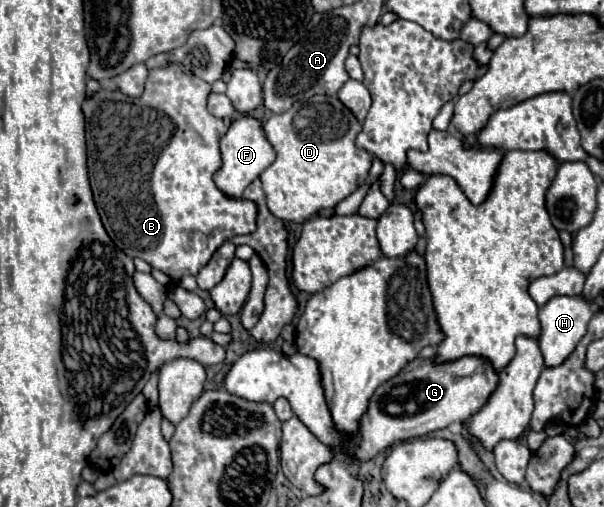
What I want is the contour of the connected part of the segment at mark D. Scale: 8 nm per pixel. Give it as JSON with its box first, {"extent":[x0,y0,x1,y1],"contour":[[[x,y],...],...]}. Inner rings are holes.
{"extent":[260,96,372,222],"contour":[[[312,96],[306,102],[296,102],[284,114],[270,116],[264,124],[264,132],[278,156],[260,174],[270,212],[284,222],[306,222],[320,210],[334,208],[340,200],[360,188],[366,182],[372,164],[372,156],[356,146],[356,136],[360,134],[360,130],[362,126],[356,116],[336,96]]]}

